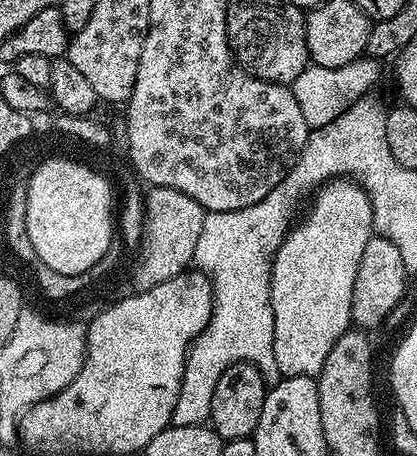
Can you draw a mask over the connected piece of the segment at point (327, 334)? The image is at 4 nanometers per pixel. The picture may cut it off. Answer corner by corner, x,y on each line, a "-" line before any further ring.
343,177
329,180
317,188
313,199
314,204
311,205
306,219
300,220
298,224
295,222
287,230
286,238
283,239
278,247
278,252
274,255
270,268
270,304
274,310
274,340
272,341
272,349
276,349
276,365
278,366
278,374
282,377
288,375
318,376
324,369
324,361
328,361
328,353
332,353
332,345
336,345
336,341
343,333
351,330
352,289
356,285
356,269
360,269
360,257
364,257
364,245
368,245
368,241
374,231
374,218
372,217
370,198
367,197
364,188
359,183
355,183
353,179

